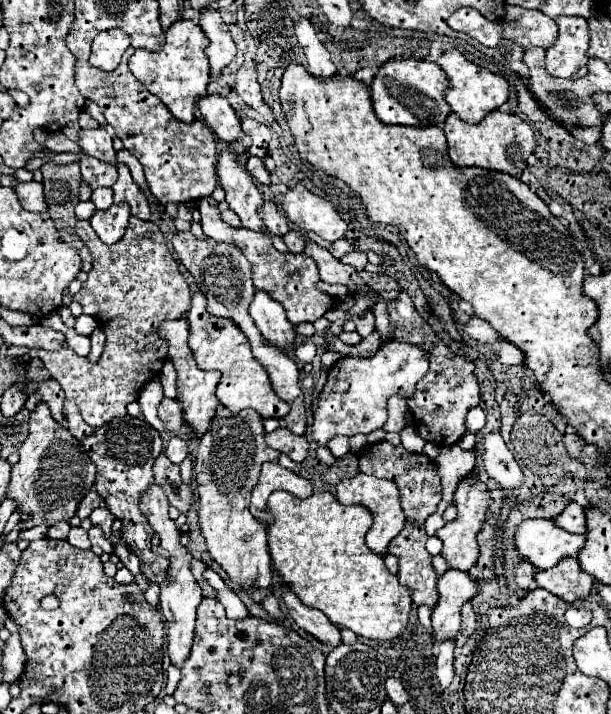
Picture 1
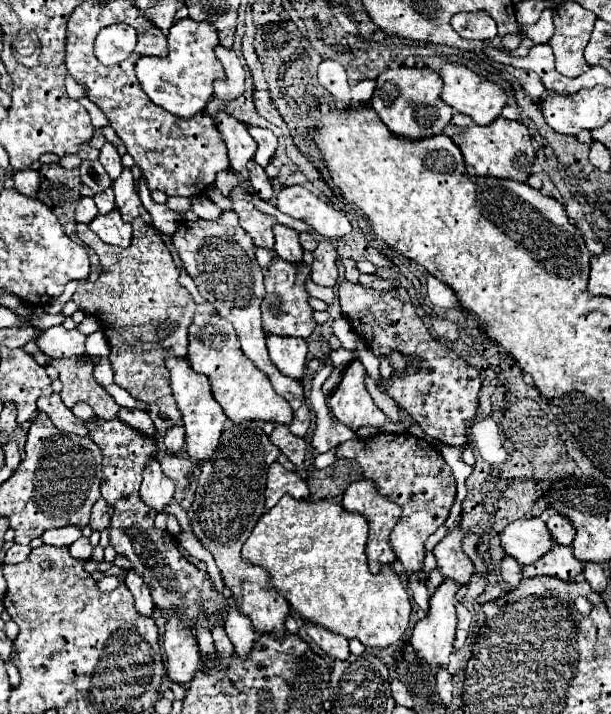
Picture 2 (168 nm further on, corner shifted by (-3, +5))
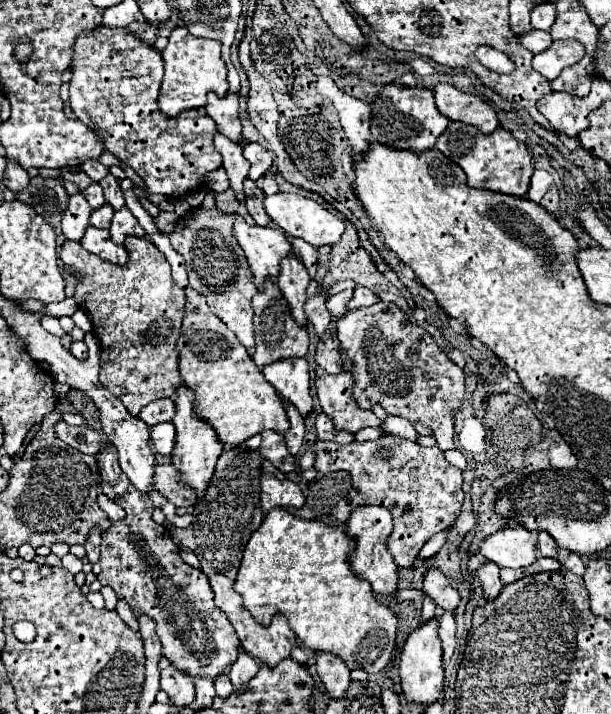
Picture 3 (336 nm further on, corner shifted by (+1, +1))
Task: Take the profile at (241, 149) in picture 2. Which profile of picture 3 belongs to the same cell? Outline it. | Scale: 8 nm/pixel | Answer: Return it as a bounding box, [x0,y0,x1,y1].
[215,133,249,201]

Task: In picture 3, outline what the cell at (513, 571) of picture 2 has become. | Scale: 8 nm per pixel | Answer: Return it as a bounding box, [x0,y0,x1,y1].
[477,563,503,599]

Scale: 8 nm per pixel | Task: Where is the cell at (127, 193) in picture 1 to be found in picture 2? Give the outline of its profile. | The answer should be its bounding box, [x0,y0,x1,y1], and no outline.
[113,169,151,225]

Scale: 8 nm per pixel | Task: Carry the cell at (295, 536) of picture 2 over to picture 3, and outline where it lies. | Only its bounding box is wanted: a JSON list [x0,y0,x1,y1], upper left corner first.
[235,507,399,673]

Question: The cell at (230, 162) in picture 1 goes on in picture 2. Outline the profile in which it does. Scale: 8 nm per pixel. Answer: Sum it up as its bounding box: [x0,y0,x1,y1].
[229,187,277,249]

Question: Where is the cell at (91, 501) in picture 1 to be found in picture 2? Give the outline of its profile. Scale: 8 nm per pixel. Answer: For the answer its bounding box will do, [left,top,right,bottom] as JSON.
[91,499,109,531]

